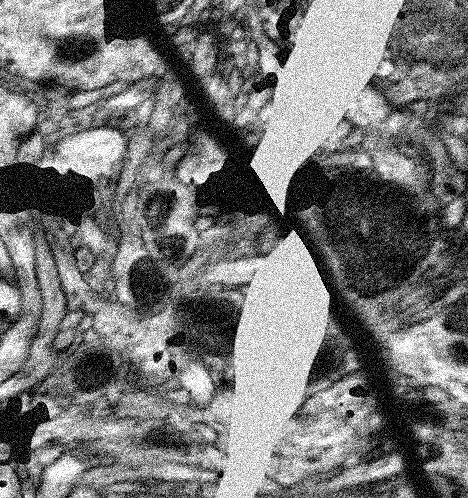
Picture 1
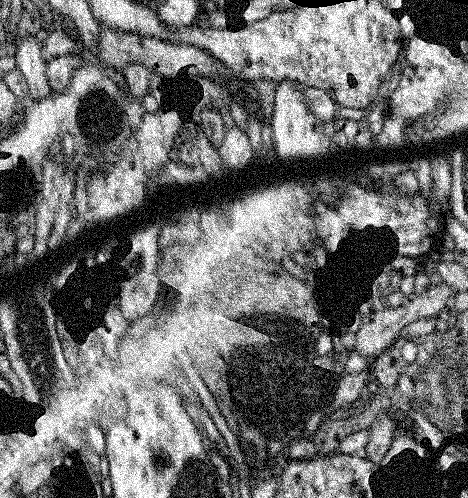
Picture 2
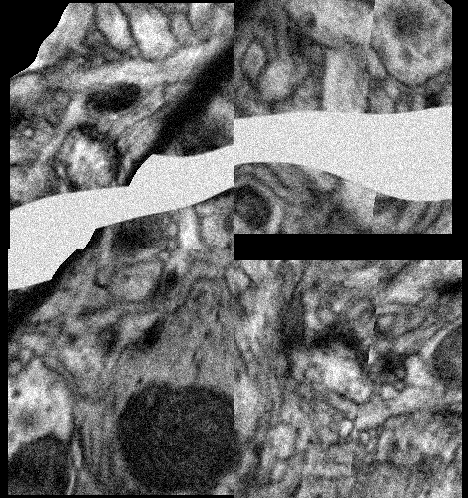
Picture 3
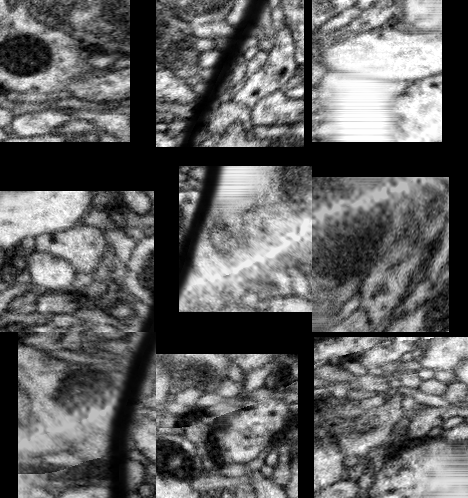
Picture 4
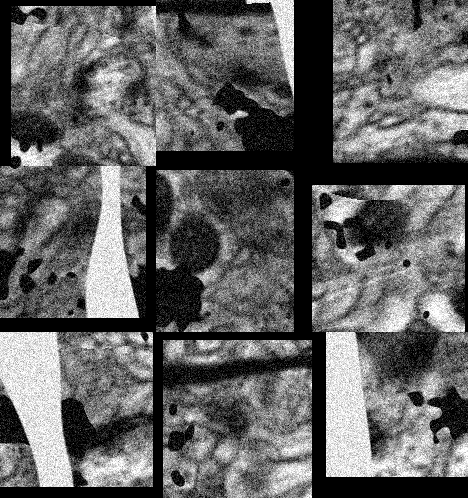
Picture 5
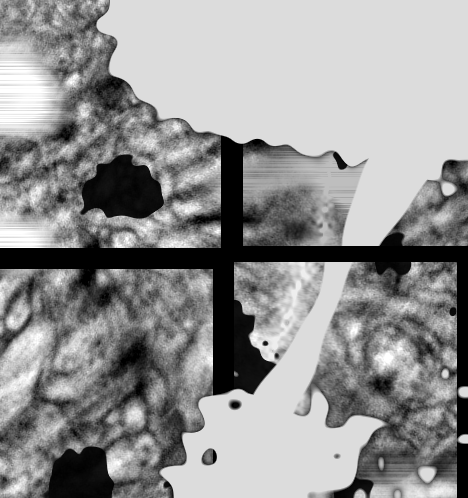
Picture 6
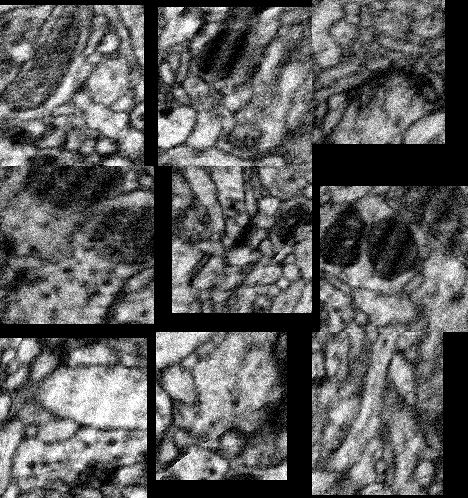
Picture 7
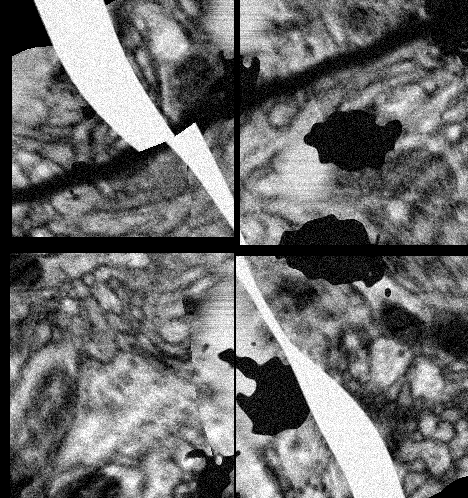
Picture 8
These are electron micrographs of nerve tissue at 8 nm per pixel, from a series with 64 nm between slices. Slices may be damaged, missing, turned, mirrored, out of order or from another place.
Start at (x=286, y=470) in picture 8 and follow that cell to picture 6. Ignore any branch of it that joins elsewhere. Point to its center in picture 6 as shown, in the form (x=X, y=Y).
(x=21, y=475)

